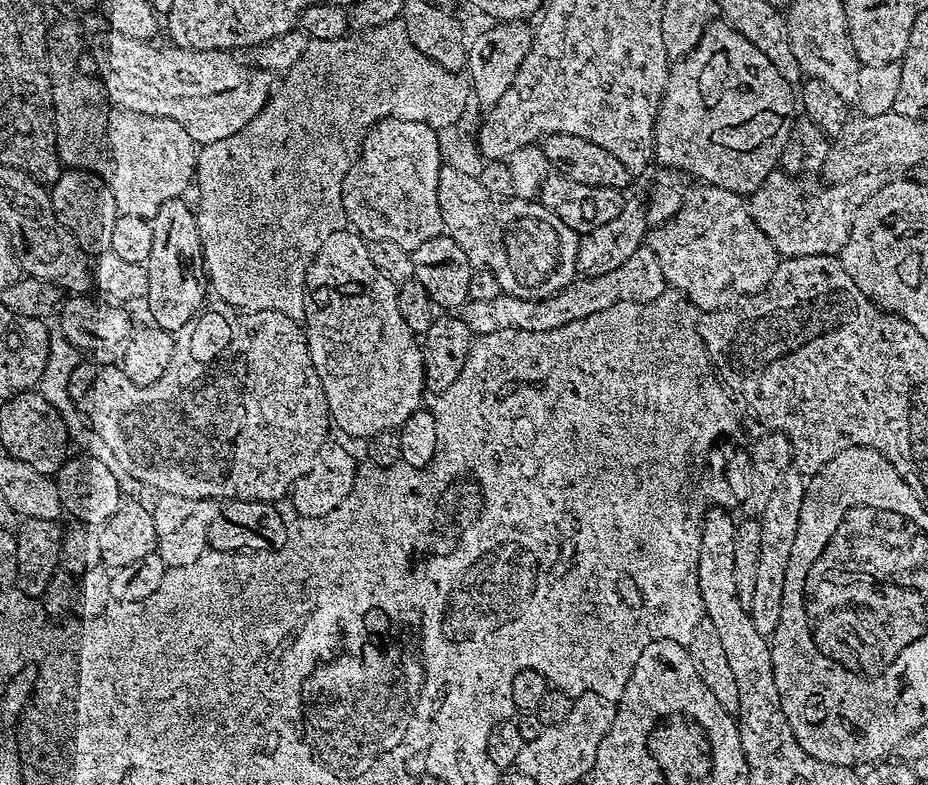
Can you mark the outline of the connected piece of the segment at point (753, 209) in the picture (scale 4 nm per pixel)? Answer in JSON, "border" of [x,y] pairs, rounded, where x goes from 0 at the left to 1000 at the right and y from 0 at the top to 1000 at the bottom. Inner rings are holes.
{"border":[[[928,219],[926,224],[893,233],[893,239],[879,239],[874,245],[864,231],[857,229],[857,223],[836,223],[829,223],[809,246],[804,265],[810,276],[814,294],[819,296],[845,329],[904,322],[914,302],[920,266],[928,265],[948,241],[950,233],[945,220]]]}

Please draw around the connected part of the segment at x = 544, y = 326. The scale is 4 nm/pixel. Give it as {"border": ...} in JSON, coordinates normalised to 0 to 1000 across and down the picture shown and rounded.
{"border":[[[691,318],[675,329],[675,334],[666,339],[666,344],[657,344],[657,349],[622,354],[593,380],[572,382],[541,375],[537,380],[527,380],[519,385],[505,382],[495,394],[494,403],[500,408],[513,431],[524,425],[537,425],[537,420],[587,423],[601,420],[601,415],[610,415],[614,410],[623,410],[623,405],[636,405],[636,400],[644,400],[667,387],[695,387],[717,376],[717,372],[716,350],[709,334],[703,321]]]}

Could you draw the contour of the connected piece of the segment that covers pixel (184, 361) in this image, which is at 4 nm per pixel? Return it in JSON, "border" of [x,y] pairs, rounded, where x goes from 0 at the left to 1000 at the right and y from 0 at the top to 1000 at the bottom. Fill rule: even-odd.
{"border":[[[236,390],[237,392],[225,391],[223,395],[217,396],[208,403],[205,410],[200,410],[200,415],[196,415],[189,423],[190,434],[188,436],[188,456],[183,456],[183,466],[179,466],[179,476],[175,476],[175,482],[170,487],[166,487],[162,492],[144,492],[144,487],[140,487],[140,482],[136,482],[133,469],[122,466],[122,469],[112,469],[99,484],[99,490],[95,494],[95,501],[91,504],[91,515],[88,510],[88,524],[100,548],[106,553],[106,558],[110,558],[110,563],[114,563],[114,568],[119,568],[119,578],[122,587],[134,595],[134,601],[138,606],[143,606],[151,617],[161,617],[167,625],[172,629],[192,629],[196,634],[213,634],[214,637],[236,637],[245,639],[248,637],[287,637],[290,639],[302,639],[302,636],[309,633],[315,625],[315,617],[321,614],[321,609],[325,609],[325,604],[330,604],[330,599],[334,599],[334,594],[338,594],[338,583],[343,583],[343,573],[347,573],[347,568],[355,564],[353,545],[356,546],[356,531],[353,529],[353,513],[351,512],[351,502],[347,497],[347,487],[343,482],[343,471],[338,471],[338,461],[334,456],[334,446],[332,445],[332,431],[329,419],[325,417],[324,409],[313,405],[308,400],[304,400],[300,395],[278,395],[277,397],[265,397],[255,395],[245,390]],[[216,451],[224,451],[228,454],[228,459],[233,454],[239,456],[250,456],[250,459],[259,459],[259,466],[263,461],[265,471],[272,471],[269,476],[265,476],[265,482],[269,482],[265,499],[263,494],[263,479],[259,482],[261,489],[256,489],[254,499],[252,497],[244,497],[241,502],[235,502],[237,497],[233,497],[231,502],[226,499],[228,489],[222,489],[224,499],[213,502],[213,512],[209,512],[209,489],[207,489],[207,476],[211,474],[211,459]],[[211,517],[218,520],[216,525],[216,535],[211,535]]]}

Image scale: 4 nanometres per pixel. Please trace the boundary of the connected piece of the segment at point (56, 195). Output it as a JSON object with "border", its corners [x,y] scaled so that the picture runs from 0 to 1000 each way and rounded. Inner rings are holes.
{"border":[[[69,217],[60,233],[55,236],[54,248],[58,273],[75,298],[86,307],[86,315],[95,324],[107,324],[119,317],[119,297],[126,278],[125,259],[120,238],[103,225],[99,217]]]}

